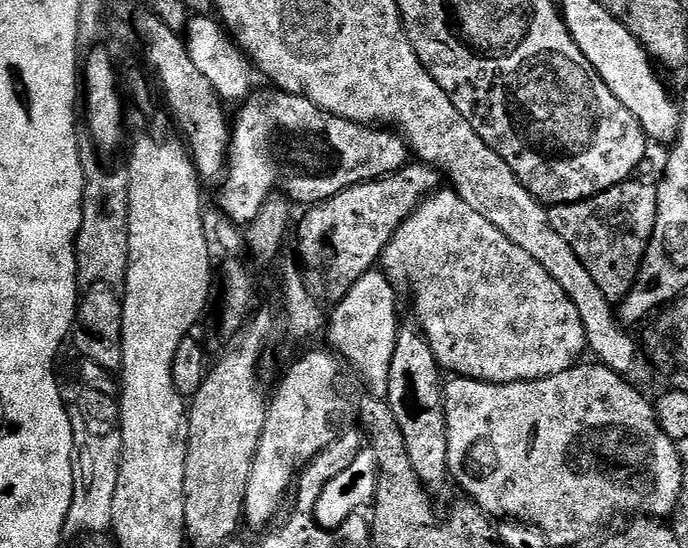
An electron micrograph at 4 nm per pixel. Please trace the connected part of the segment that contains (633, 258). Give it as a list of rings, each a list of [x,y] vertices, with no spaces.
[[[640,178],[626,180],[623,184],[598,193],[597,196],[591,196],[588,200],[579,200],[573,204],[553,204],[548,208],[550,226],[554,226],[554,230],[558,230],[562,238],[566,238],[570,250],[578,254],[578,262],[582,262],[590,278],[594,278],[594,286],[598,286],[598,290],[602,290],[602,294],[606,294],[606,298],[613,302],[623,300],[626,293],[636,285],[646,246],[654,234],[657,214],[656,189],[651,183],[643,184]]]

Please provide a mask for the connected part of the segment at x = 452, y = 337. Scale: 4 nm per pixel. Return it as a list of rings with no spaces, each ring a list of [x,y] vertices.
[[[441,190],[425,198],[416,207],[414,214],[410,214],[402,222],[402,226],[392,235],[392,240],[384,247],[382,271],[397,289],[408,287],[412,291],[412,296],[416,299],[415,319],[428,340],[434,358],[445,373],[452,372],[448,374],[468,376],[472,380],[485,380],[491,384],[513,384],[519,380],[541,380],[547,376],[562,374],[562,370],[573,367],[583,357],[580,355],[585,355],[582,318],[578,318],[578,310],[574,302],[570,302],[566,290],[562,290],[562,286],[558,286],[558,282],[554,282],[554,278],[550,278],[550,274],[546,274],[546,270],[542,270],[542,266],[538,266],[538,262],[534,262],[534,258],[530,258],[530,254],[522,250],[522,246],[514,246],[514,242],[510,242],[510,238],[506,238],[506,234],[502,234],[502,230],[494,226],[494,222],[486,222],[482,214],[478,214],[471,206],[466,206],[466,202],[462,202],[455,190]]]

